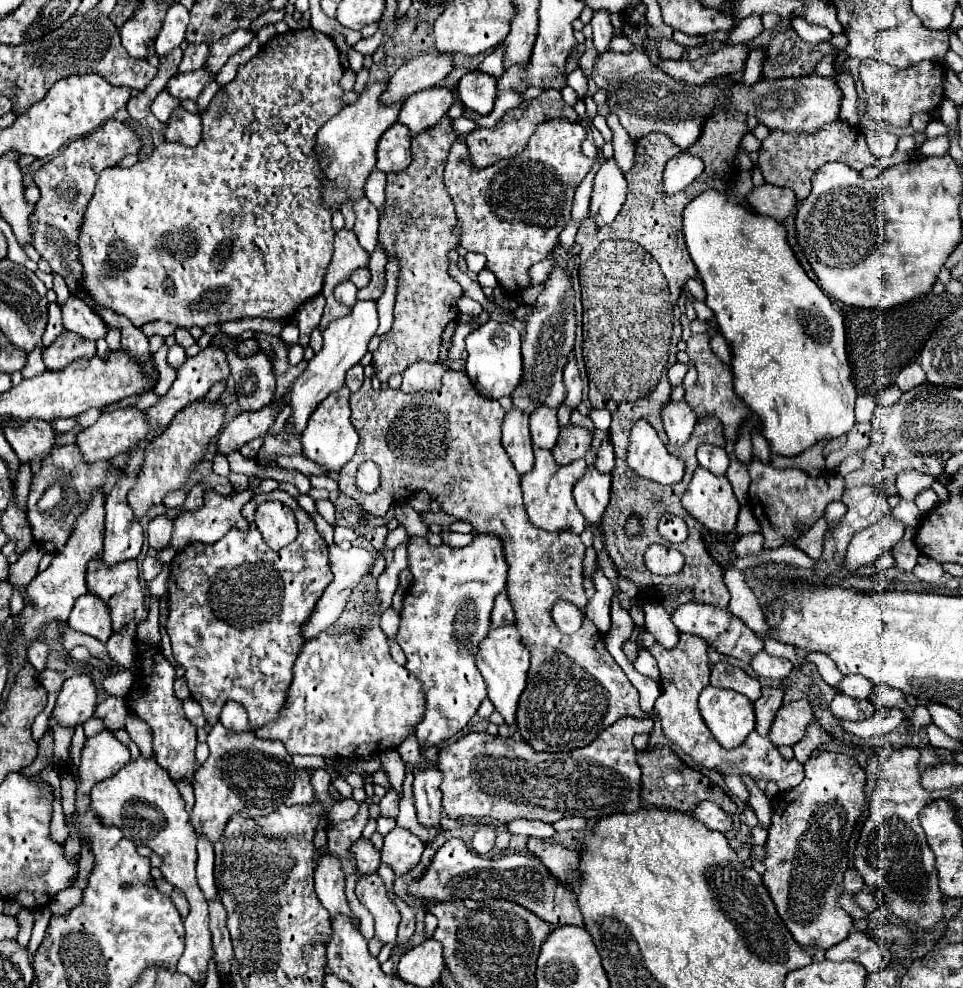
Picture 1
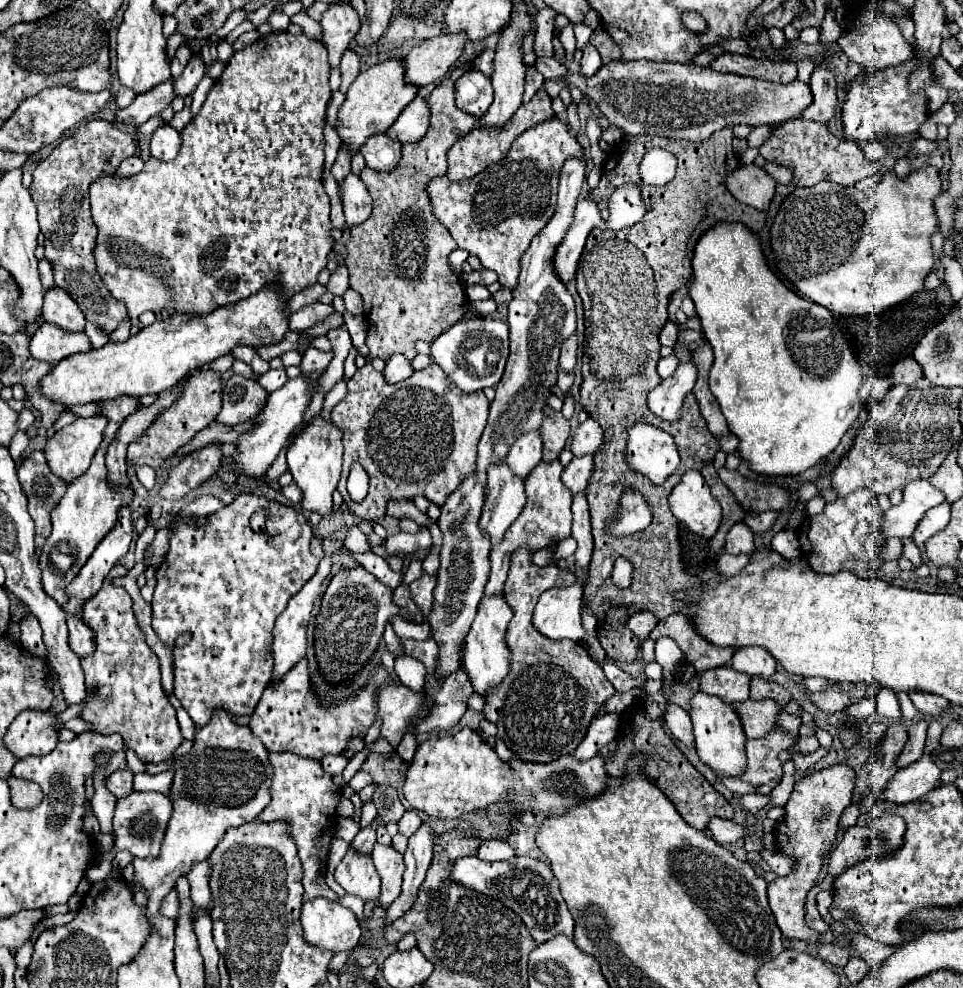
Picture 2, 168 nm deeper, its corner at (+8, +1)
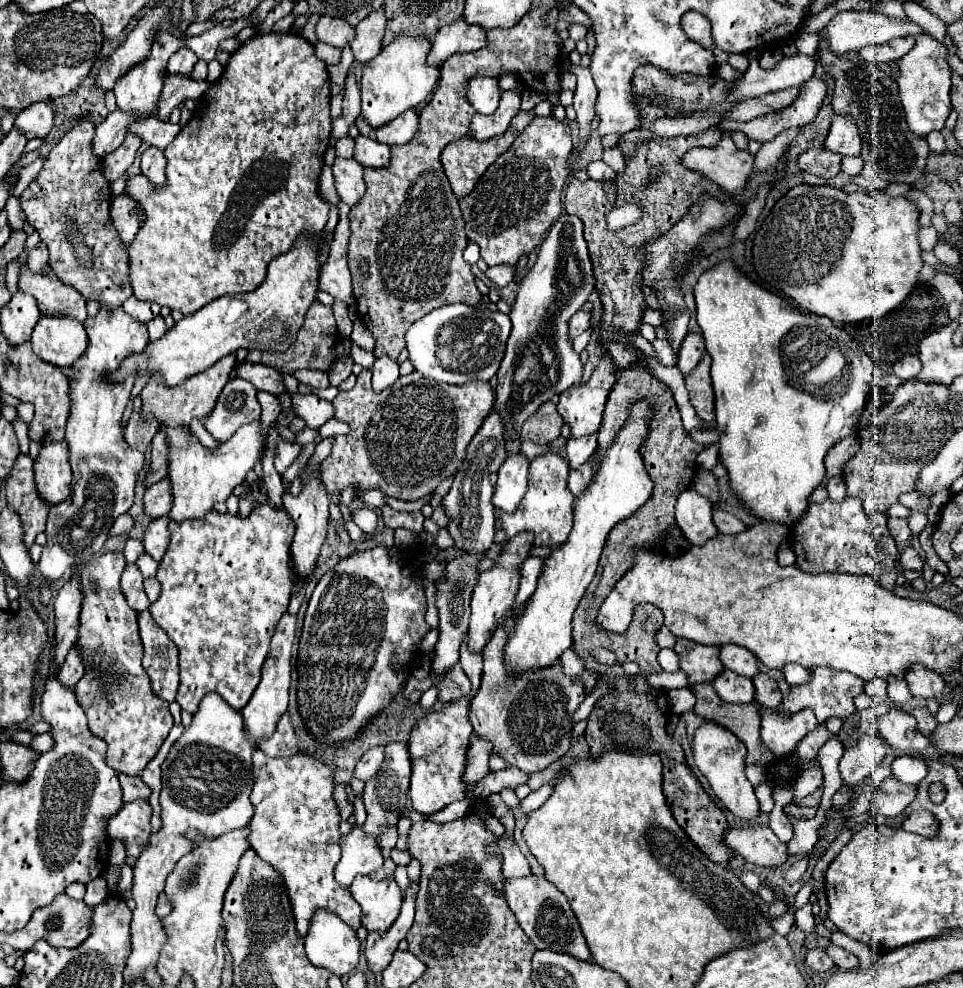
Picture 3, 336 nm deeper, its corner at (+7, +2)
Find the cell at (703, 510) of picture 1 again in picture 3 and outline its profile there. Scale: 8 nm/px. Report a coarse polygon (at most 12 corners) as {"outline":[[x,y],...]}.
{"outline":[[696,490],[678,494],[676,524],[694,546],[718,534],[712,502]]}

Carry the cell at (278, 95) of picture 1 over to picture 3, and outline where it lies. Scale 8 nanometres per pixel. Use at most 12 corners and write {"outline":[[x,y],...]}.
{"outline":[[254,34],[142,173],[134,296],[194,314],[318,234],[326,64]]}

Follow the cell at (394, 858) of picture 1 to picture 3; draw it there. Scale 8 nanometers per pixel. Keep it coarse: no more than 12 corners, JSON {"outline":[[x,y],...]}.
{"outline":[[356,878],[362,926],[384,934],[400,914],[394,880]]}

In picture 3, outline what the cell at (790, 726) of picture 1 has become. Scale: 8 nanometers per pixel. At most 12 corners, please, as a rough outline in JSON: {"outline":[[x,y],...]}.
{"outline":[[710,684],[694,688],[694,714],[738,736],[746,764],[774,758],[760,742],[760,706],[726,704]]}

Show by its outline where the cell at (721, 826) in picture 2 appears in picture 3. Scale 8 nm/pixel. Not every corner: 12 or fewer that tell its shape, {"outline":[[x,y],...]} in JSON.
{"outline":[[768,826],[730,828],[726,844],[744,860],[778,868],[788,846]]}

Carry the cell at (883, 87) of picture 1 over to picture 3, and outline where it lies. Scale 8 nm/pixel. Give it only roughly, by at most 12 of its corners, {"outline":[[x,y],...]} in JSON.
{"outline":[[834,116],[824,146],[842,156],[860,156],[856,122]]}

